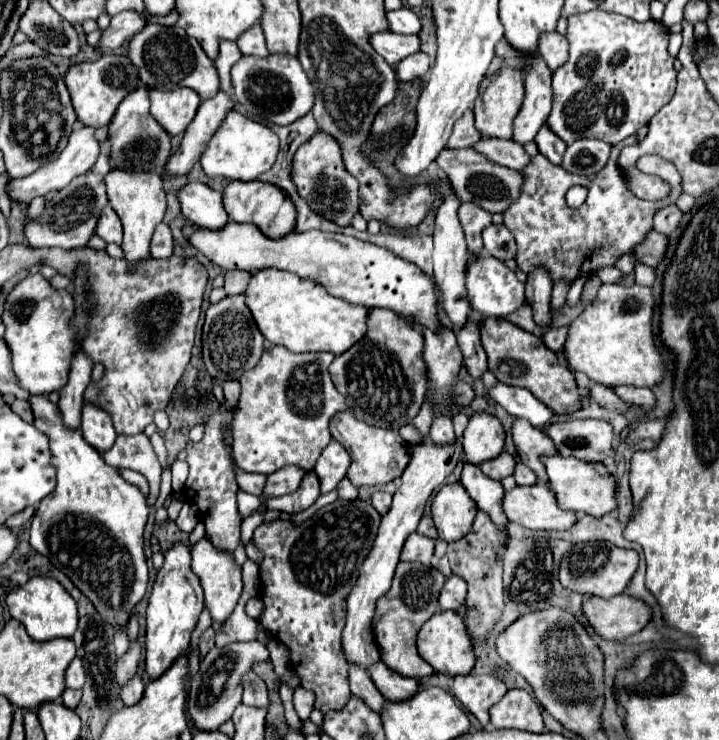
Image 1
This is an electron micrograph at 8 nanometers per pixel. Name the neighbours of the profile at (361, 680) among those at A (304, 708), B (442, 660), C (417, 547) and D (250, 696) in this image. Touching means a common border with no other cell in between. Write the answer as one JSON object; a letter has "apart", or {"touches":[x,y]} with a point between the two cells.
{"A":"apart","B":"apart","C":"apart","D":"apart"}

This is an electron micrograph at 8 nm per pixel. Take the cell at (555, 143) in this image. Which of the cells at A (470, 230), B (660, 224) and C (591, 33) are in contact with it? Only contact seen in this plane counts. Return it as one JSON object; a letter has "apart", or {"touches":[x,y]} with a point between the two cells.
{"A":"apart","B":"apart","C":{"touches":[555,134]}}

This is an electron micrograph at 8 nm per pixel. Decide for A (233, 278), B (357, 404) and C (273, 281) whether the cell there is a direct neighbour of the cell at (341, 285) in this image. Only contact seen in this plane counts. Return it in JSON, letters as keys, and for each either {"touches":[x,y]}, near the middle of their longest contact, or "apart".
{"A":{"touches":[238,269]},"B":{"touches":[388,309]},"C":{"touches":[314,282]}}

